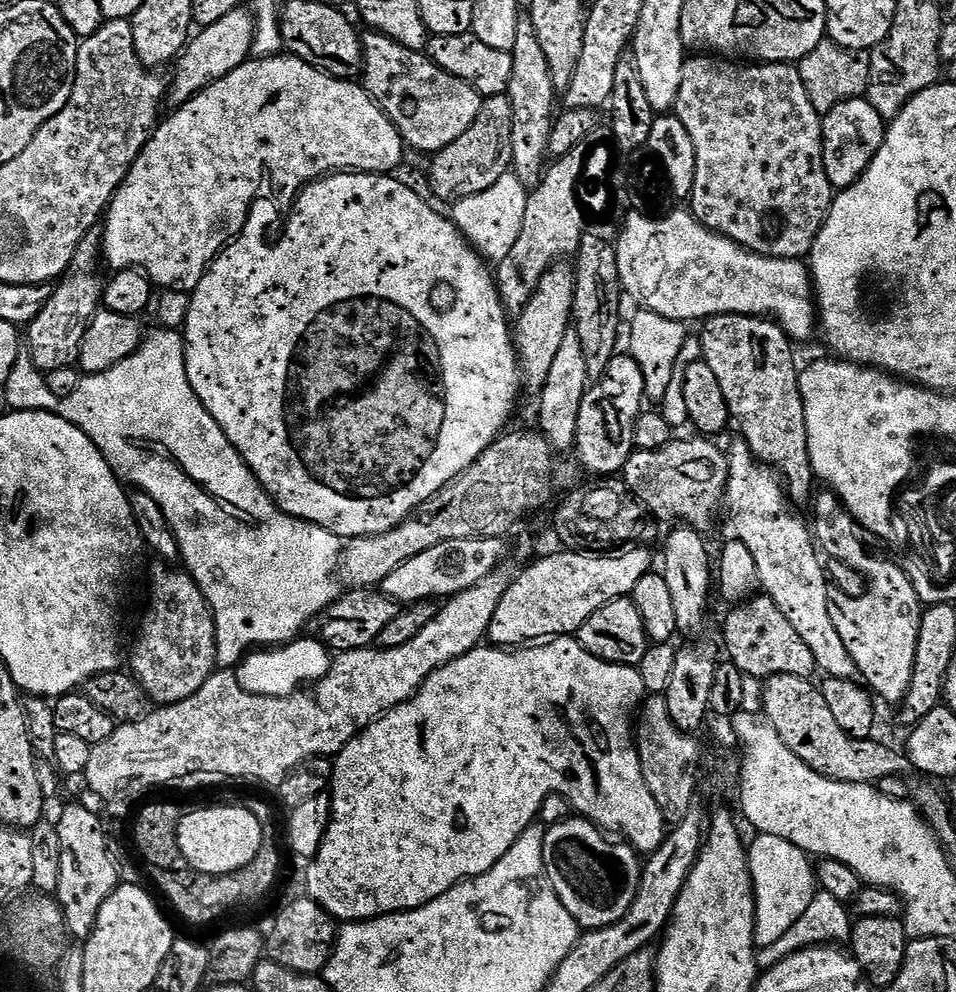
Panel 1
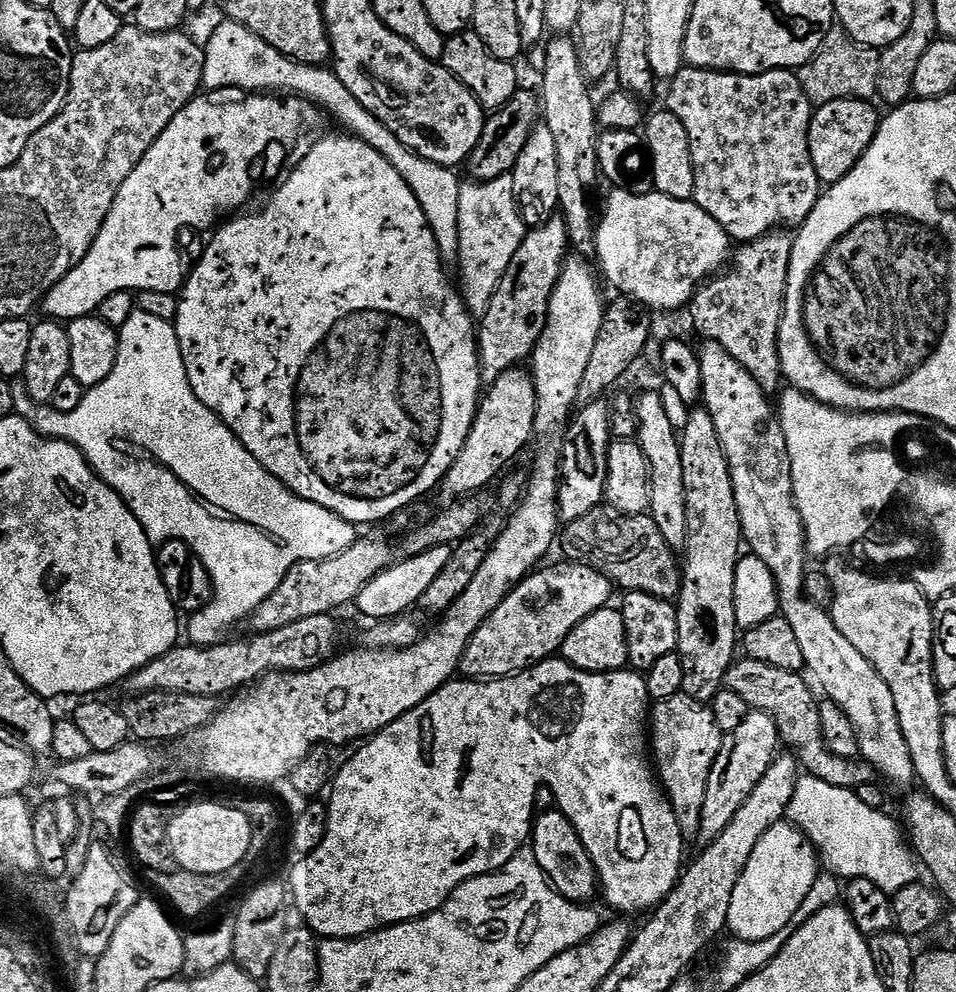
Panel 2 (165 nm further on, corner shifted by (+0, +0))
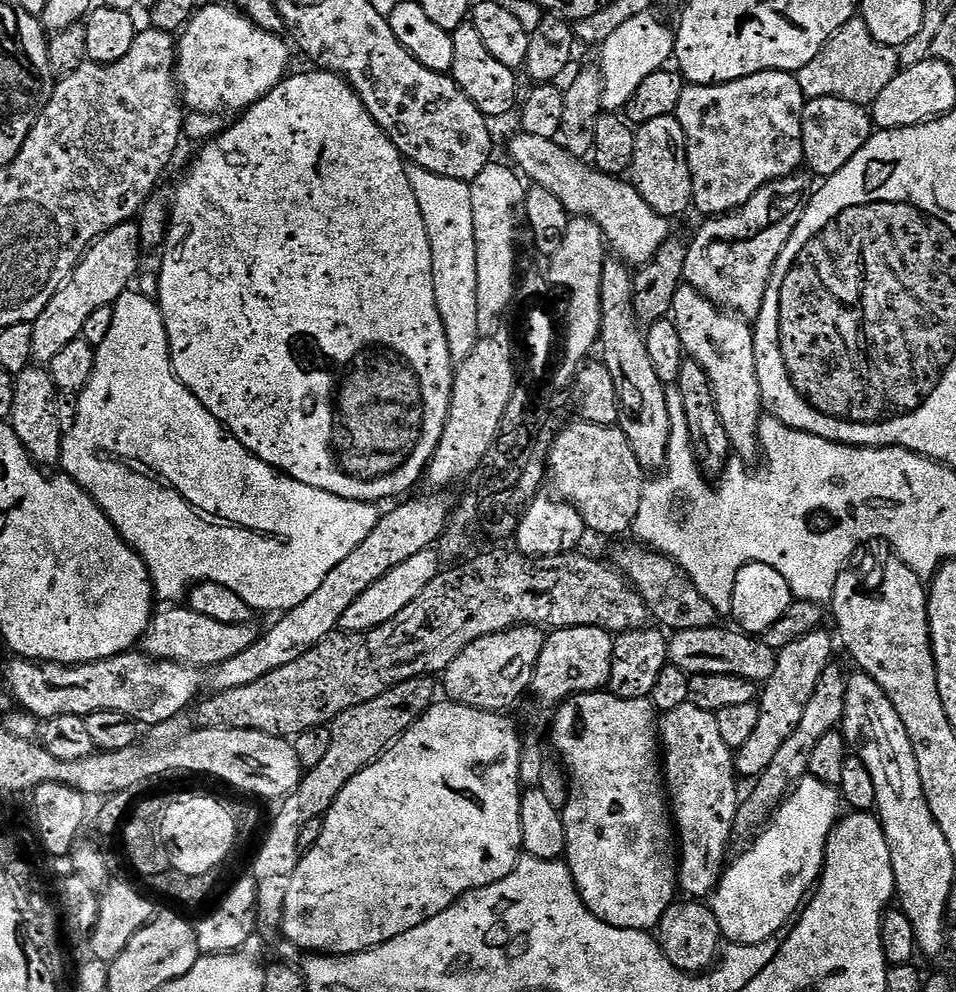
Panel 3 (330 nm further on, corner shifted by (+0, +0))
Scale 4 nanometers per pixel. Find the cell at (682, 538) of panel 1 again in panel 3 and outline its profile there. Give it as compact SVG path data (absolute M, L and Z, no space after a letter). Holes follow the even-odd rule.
M605 259L600 287L598 348L604 351L602 363L610 370L610 378L614 378L614 390L618 392L618 427L626 434L640 467L645 473L656 474L663 469L668 457L672 417L666 406L666 385L660 381L658 374L654 374L650 354L646 354L644 332L632 309L632 277L633 273L619 259Z

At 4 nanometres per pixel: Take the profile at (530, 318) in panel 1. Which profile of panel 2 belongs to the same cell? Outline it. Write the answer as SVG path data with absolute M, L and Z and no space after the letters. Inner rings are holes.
M517 366L506 370L506 374L499 376L493 384L487 385L480 407L476 410L470 434L458 458L444 475L442 489L444 488L446 495L452 496L448 498L471 497L479 488L486 487L492 479L495 481L505 471L503 468L528 443L528 447L533 443L535 417L536 384L532 380L531 371Z

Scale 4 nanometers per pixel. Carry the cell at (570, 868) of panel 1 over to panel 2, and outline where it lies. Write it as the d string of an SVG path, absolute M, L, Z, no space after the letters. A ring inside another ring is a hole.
M559 810L539 813L532 825L530 847L534 858L538 858L538 866L552 883L552 887L567 900L588 902L598 892L598 877L592 864L590 854L582 846L578 834L572 829L572 823Z

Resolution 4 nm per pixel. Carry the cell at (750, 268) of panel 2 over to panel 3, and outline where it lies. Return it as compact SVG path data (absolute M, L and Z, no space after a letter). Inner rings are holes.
M804 174L778 178L762 186L750 202L735 212L705 219L692 244L687 245L683 283L700 292L717 308L739 314L745 321L755 322L762 310L774 266L786 242L790 242L790 234L794 234L794 226L798 226L804 207L808 205L810 187L807 179L809 177Z

